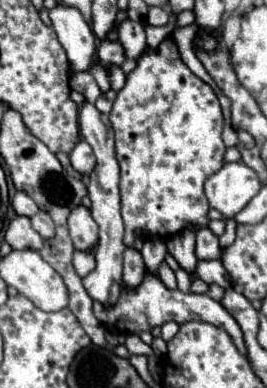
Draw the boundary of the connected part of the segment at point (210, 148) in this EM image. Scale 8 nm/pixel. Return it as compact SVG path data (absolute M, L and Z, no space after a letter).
M170 37L166 41L162 41L162 45L158 47L158 53L148 49L138 59L138 67L126 77L124 89L118 91L118 95L116 95L116 101L114 101L112 111L110 111L110 123L112 123L114 135L116 135L116 159L120 163L120 171L122 171L120 195L122 195L122 219L124 219L124 229L126 229L124 231L124 245L134 245L134 231L136 229L142 229L146 235L156 233L158 237L172 237L174 233L178 233L180 229L184 229L188 225L204 227L208 223L208 201L204 195L204 181L224 165L226 145L222 143L222 109L220 109L220 103L218 103L214 91L194 75L184 64L184 61L180 59L178 47Z

